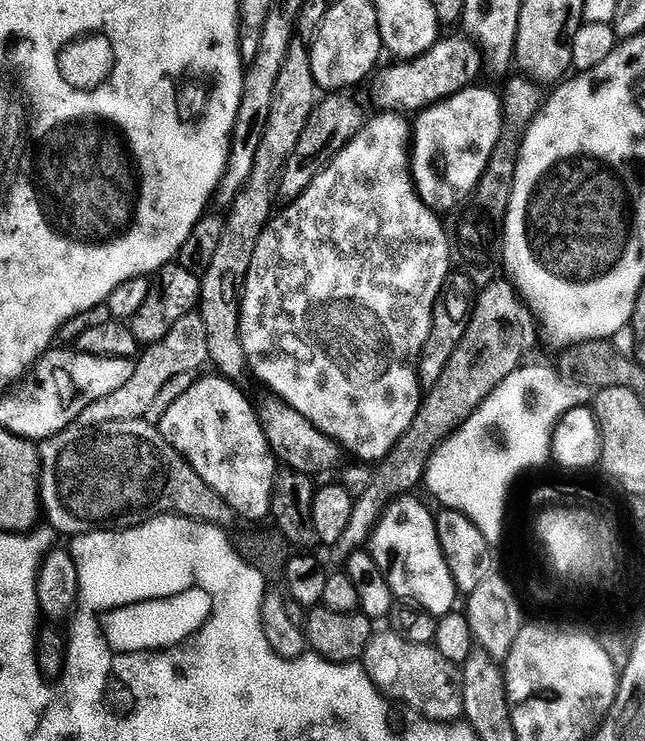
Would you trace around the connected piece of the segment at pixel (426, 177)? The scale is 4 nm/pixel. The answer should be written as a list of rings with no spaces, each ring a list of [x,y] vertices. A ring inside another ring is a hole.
[[[473,86],[462,90],[449,100],[442,100],[431,108],[423,109],[415,117],[416,124],[414,120],[414,131],[410,136],[412,181],[416,183],[416,193],[420,195],[425,206],[437,214],[445,214],[451,208],[459,209],[471,197],[494,154],[494,146],[498,146],[500,141],[500,132],[504,129],[501,97],[497,93],[495,96],[488,88],[480,87]]]

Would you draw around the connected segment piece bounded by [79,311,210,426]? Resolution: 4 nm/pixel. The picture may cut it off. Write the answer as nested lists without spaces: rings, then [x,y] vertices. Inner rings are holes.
[[[199,311],[186,314],[186,318],[174,322],[174,330],[170,330],[170,334],[162,338],[162,342],[147,345],[141,351],[135,361],[134,378],[130,378],[130,382],[126,382],[122,390],[114,390],[114,394],[106,394],[106,398],[98,398],[98,402],[86,406],[86,410],[82,410],[79,423],[84,426],[95,426],[145,419],[150,406],[154,403],[154,397],[166,386],[166,382],[170,382],[170,378],[178,378],[178,374],[199,373],[200,360],[207,361],[209,354],[210,342],[203,315]]]

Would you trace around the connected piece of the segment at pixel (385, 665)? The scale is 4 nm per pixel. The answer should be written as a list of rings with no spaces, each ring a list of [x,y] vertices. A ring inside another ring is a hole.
[[[391,630],[377,631],[364,651],[362,667],[389,701],[413,708],[417,717],[452,724],[465,715],[461,669],[442,658],[433,645],[406,642]]]

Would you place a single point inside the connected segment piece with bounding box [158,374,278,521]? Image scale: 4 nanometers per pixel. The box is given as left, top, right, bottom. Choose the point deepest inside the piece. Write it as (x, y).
(213, 426)

